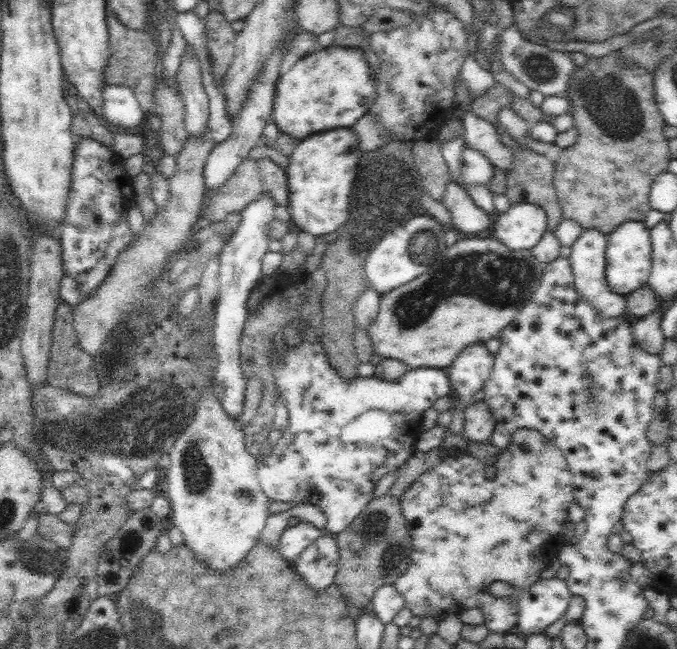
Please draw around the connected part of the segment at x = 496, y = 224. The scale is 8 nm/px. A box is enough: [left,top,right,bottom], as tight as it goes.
[492,203,546,250]

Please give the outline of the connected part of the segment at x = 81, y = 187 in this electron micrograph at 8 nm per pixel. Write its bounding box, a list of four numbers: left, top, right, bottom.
[58,137,136,298]

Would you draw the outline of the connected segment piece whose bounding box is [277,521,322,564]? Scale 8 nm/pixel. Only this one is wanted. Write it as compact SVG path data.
M300 521L284 530L277 548L282 556L292 564L310 543L320 537L322 534L316 526Z

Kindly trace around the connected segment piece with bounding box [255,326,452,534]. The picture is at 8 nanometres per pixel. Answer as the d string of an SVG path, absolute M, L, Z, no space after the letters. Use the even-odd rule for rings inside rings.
M310 326L301 339L298 347L284 345L284 361L276 356L275 347L270 349L276 386L287 408L289 424L270 454L265 456L259 452L255 456L257 477L269 500L320 506L327 518L326 529L340 534L374 498L374 487L382 476L398 469L417 451L417 440L424 430L424 410L447 396L452 387L446 369L410 369L406 363L393 358L382 359L372 377L344 380L330 366L317 328Z

